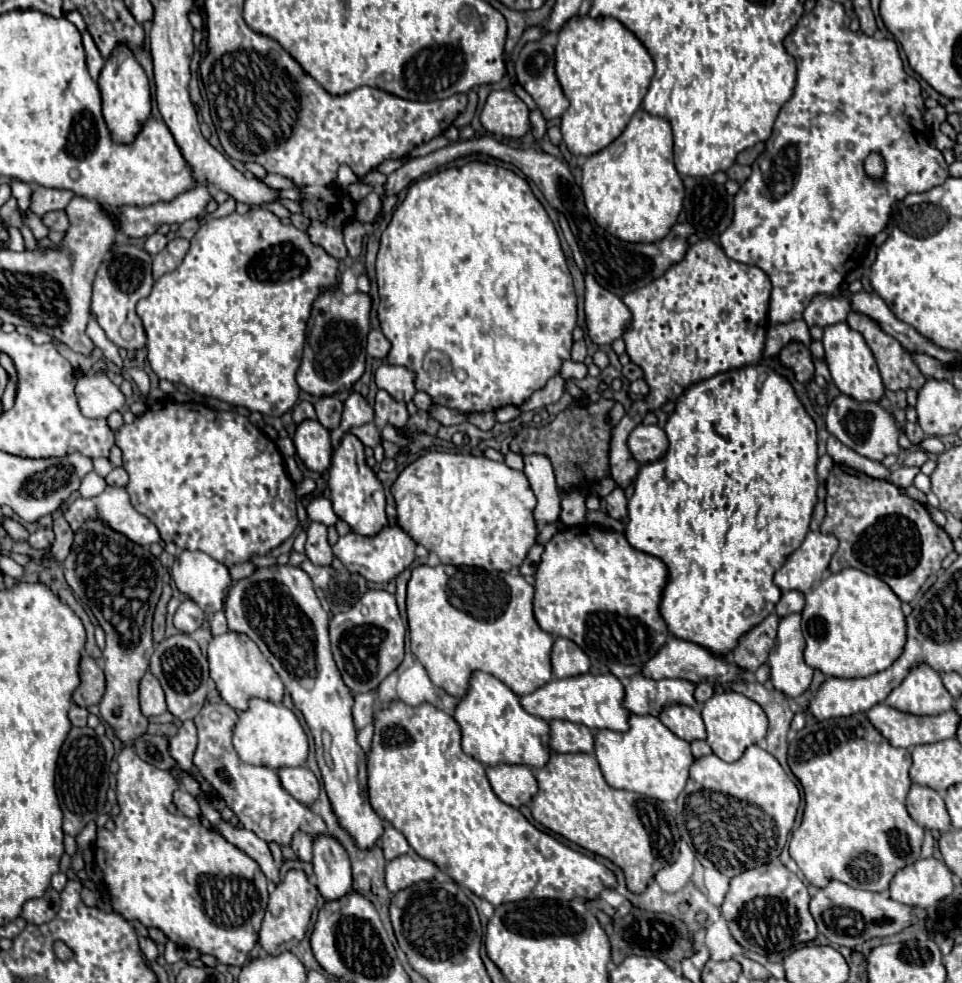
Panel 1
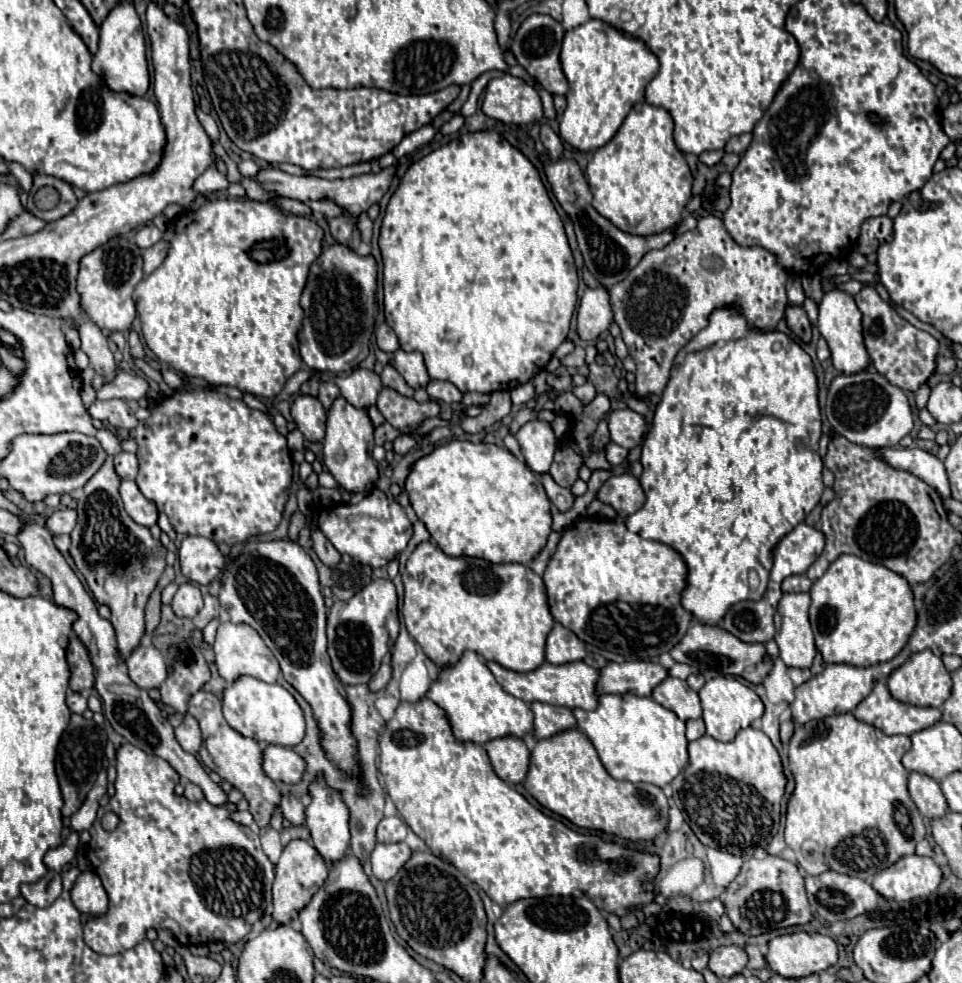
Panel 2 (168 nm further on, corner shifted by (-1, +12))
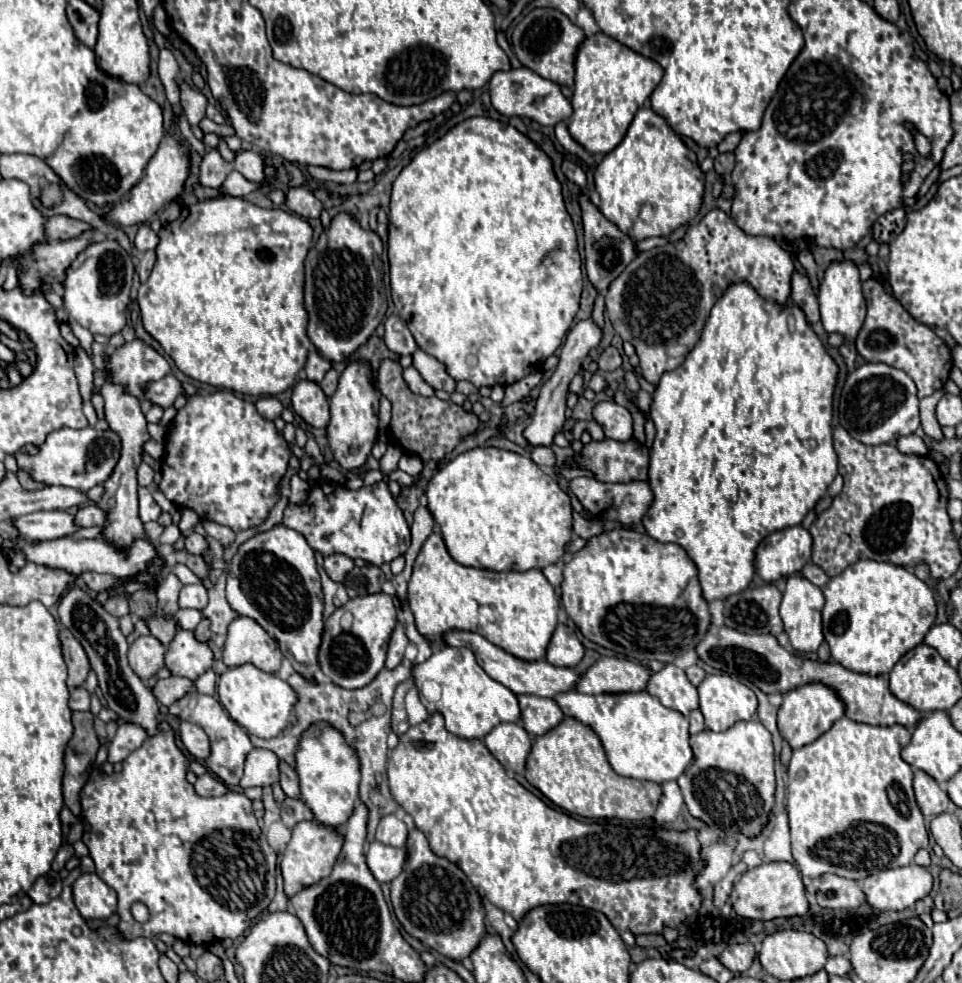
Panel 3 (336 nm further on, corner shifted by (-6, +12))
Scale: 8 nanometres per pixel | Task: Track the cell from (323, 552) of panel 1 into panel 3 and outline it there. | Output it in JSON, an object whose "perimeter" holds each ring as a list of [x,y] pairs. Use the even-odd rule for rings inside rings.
{"perimeter":[[[333,553],[333,555],[325,557],[325,565],[323,567],[325,567],[327,575],[333,581],[341,583],[345,579],[345,573],[349,573],[349,569],[353,569],[353,559],[349,559],[349,557],[341,555],[341,553]]]}

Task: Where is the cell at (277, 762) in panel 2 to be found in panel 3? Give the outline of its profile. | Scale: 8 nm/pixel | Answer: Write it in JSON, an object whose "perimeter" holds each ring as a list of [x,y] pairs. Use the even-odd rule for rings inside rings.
{"perimeter":[[[253,749],[245,761],[245,775],[240,780],[240,787],[246,789],[251,785],[275,785],[279,783],[281,759],[269,749]]]}

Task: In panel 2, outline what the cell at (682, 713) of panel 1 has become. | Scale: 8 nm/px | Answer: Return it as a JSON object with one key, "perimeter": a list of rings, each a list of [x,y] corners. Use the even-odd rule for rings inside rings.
{"perimeter":[[[668,675],[652,691],[652,699],[656,699],[656,703],[660,703],[662,707],[674,711],[682,721],[702,717],[702,707],[700,707],[698,693],[688,689],[688,683],[682,681],[682,679],[676,679],[676,677]]]}

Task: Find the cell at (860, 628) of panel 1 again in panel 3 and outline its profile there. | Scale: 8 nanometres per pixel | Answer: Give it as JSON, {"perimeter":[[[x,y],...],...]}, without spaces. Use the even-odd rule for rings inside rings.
{"perimeter":[[[861,559],[823,587],[823,635],[835,663],[855,673],[889,675],[895,663],[915,645],[935,621],[933,591],[905,567]]]}

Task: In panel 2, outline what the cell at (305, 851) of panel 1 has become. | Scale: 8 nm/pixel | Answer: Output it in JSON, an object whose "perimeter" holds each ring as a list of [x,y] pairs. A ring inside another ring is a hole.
{"perimeter":[[[284,793],[280,801],[284,819],[288,819],[292,825],[302,825],[304,823],[304,805],[294,797],[292,793]]]}

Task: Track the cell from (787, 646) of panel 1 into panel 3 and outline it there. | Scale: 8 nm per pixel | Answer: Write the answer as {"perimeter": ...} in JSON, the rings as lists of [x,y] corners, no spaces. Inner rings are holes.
{"perimeter":[[[791,575],[787,579],[787,589],[783,593],[781,601],[781,619],[785,625],[785,633],[789,635],[789,643],[797,653],[815,653],[819,645],[823,643],[823,633],[821,633],[821,609],[823,609],[823,593],[819,587],[809,583],[801,575]]]}

